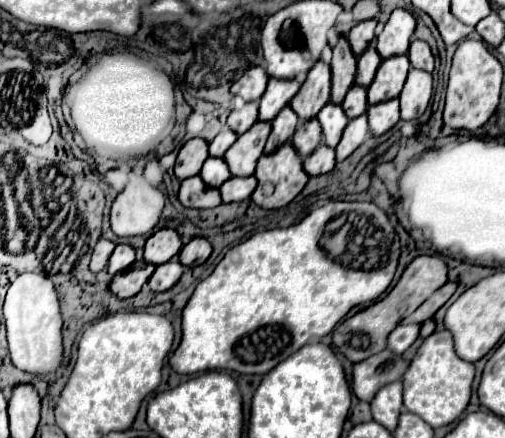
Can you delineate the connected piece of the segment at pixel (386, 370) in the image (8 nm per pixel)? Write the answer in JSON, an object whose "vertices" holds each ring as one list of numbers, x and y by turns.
{"vertices":[[391,351,377,353,367,361,359,361,351,369,351,391,357,399,369,403,375,391,385,385,401,379,403,371,407,369,407,361,401,355]]}

